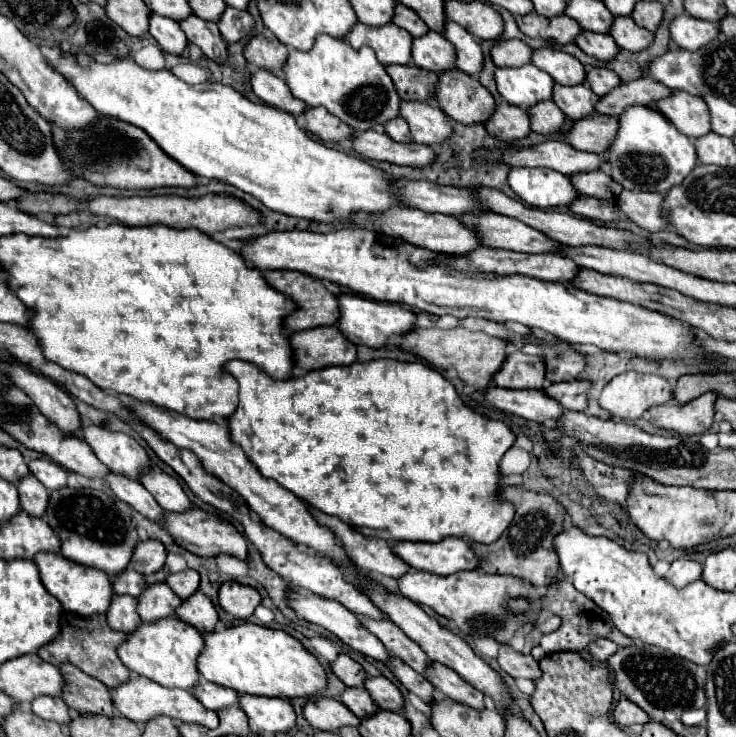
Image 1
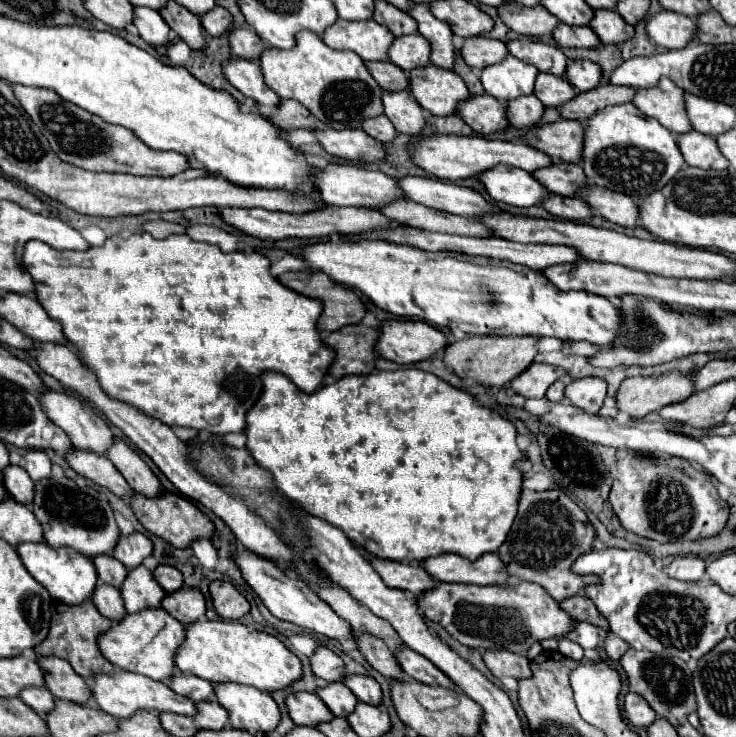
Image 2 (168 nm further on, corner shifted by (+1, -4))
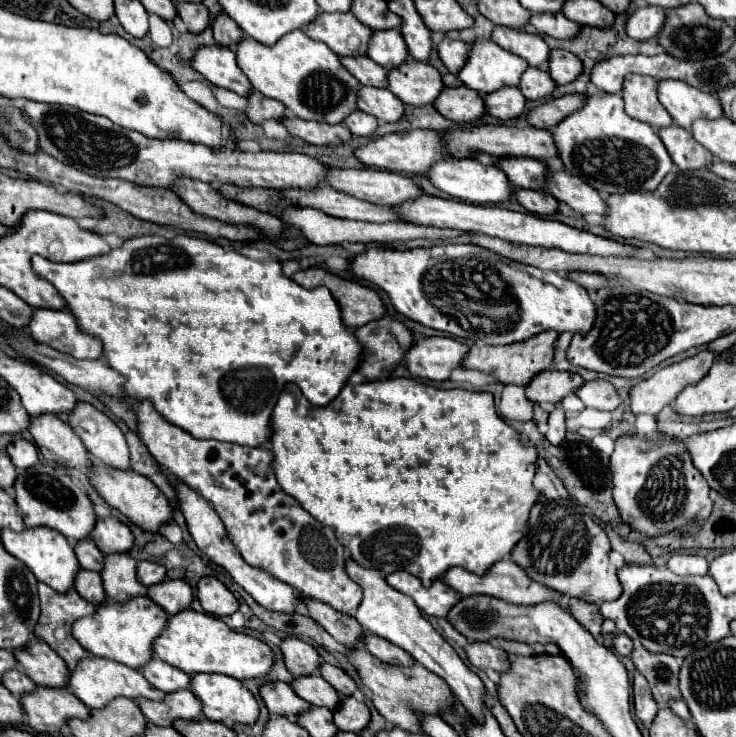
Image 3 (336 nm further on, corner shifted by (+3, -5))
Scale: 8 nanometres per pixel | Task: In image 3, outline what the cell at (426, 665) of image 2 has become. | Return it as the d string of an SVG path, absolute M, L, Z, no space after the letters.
M366 633L364 635L364 647L374 655L378 657L380 661L384 663L390 663L390 665L402 665L402 667L410 667L414 663L414 659L400 647L392 645L390 641L382 639L382 637L376 637L372 633Z

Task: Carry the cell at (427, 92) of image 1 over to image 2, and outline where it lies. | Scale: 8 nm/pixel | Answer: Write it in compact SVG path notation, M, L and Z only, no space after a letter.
M366 62L368 72L372 74L372 78L380 84L380 88L390 90L390 92L398 92L398 90L408 90L408 76L404 74L402 68L398 68L392 62Z

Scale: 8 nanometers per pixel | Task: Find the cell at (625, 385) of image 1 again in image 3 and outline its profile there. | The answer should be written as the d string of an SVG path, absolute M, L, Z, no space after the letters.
M702 351L702 353L698 353L698 355L690 357L690 359L684 359L684 361L680 361L680 363L672 363L672 365L668 365L668 367L656 371L650 379L644 379L642 383L638 383L638 385L634 385L634 387L630 389L630 411L632 411L634 415L638 415L638 413L658 415L658 413L660 413L666 405L670 405L670 403L678 397L678 393L682 393L688 385L696 385L698 381L702 381L702 379L706 377L706 373L710 371L714 359L716 359L714 353Z

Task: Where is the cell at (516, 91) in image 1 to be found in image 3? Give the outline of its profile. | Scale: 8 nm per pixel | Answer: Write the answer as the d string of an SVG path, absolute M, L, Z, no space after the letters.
M474 41L464 69L458 73L462 83L480 95L494 93L502 87L518 87L526 61L498 47L494 41Z

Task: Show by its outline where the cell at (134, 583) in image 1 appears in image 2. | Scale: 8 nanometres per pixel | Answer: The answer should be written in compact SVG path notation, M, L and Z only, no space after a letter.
M96 556L94 562L94 568L96 568L96 574L98 574L98 580L104 582L104 584L110 584L114 588L120 588L128 570L124 568L124 564L120 564L114 556Z

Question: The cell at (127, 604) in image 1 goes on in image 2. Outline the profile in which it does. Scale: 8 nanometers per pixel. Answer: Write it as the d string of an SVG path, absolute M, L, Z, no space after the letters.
M98 584L94 588L94 594L92 594L92 602L94 606L98 608L98 612L106 618L110 618L112 622L116 620L122 620L126 610L124 610L124 604L122 604L122 596L120 596L120 590L118 588L112 588L108 584Z

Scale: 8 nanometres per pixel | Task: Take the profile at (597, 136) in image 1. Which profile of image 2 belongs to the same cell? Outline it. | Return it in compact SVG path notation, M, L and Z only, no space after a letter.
M558 120L530 128L520 140L550 156L554 162L580 162L584 126L576 120Z

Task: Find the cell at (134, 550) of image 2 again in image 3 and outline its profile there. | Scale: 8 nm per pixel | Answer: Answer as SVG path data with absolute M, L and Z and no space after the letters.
M98 517L92 541L98 545L98 549L102 549L104 555L112 555L112 553L126 553L134 545L134 535L130 527L120 523L116 517L108 519Z

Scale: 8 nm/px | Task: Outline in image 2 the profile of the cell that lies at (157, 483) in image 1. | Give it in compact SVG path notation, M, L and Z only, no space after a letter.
M120 438L112 442L112 448L108 448L108 456L112 464L118 468L118 472L124 476L124 480L130 484L132 490L142 492L144 496L158 496L162 490L162 484L152 474L152 470L146 466L146 462Z

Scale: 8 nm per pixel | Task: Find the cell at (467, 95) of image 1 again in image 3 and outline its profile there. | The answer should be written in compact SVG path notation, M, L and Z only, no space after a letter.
M408 59L400 65L400 69L388 73L388 87L406 105L424 107L432 105L446 85L436 67Z

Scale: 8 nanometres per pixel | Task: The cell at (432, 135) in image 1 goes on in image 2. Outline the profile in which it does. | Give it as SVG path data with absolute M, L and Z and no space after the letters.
M382 92L384 114L398 134L418 136L424 128L424 112L408 92Z

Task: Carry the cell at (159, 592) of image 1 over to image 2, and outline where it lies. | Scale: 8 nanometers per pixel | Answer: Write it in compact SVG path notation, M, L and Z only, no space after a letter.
M146 566L128 570L128 576L120 586L120 594L128 614L140 612L144 608L156 608L166 596Z

